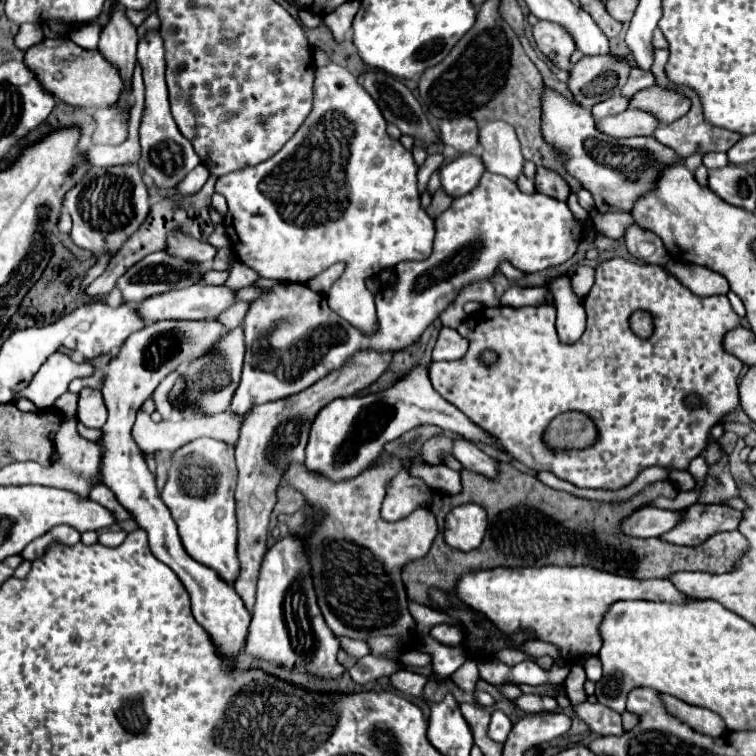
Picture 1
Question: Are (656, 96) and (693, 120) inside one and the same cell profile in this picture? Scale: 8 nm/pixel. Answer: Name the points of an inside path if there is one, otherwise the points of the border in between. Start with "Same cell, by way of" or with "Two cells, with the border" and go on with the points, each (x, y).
Two cells, with the border (662, 123), (671, 123), (678, 120), (691, 109), (691, 99), (682, 92), (676, 91), (675, 88)

